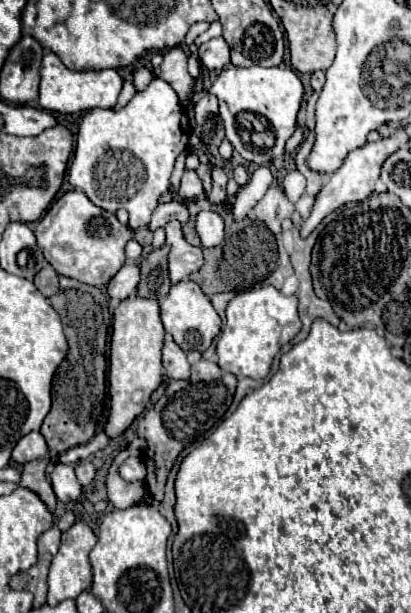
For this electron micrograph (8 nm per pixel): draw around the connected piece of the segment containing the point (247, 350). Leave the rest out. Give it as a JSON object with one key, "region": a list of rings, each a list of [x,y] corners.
{"region":[[[260,287],[238,293],[226,307],[226,325],[216,347],[218,365],[236,377],[264,379],[280,347],[292,341],[294,335],[302,329],[296,305],[298,299],[294,295],[286,297],[274,287]]]}

